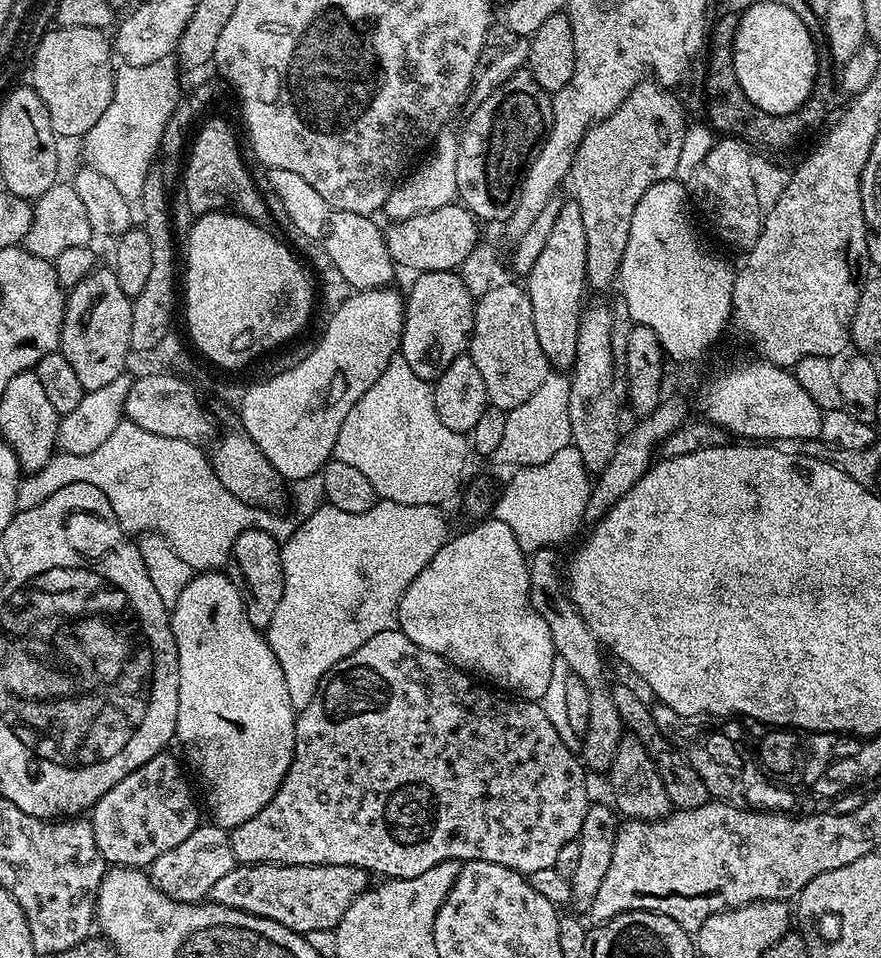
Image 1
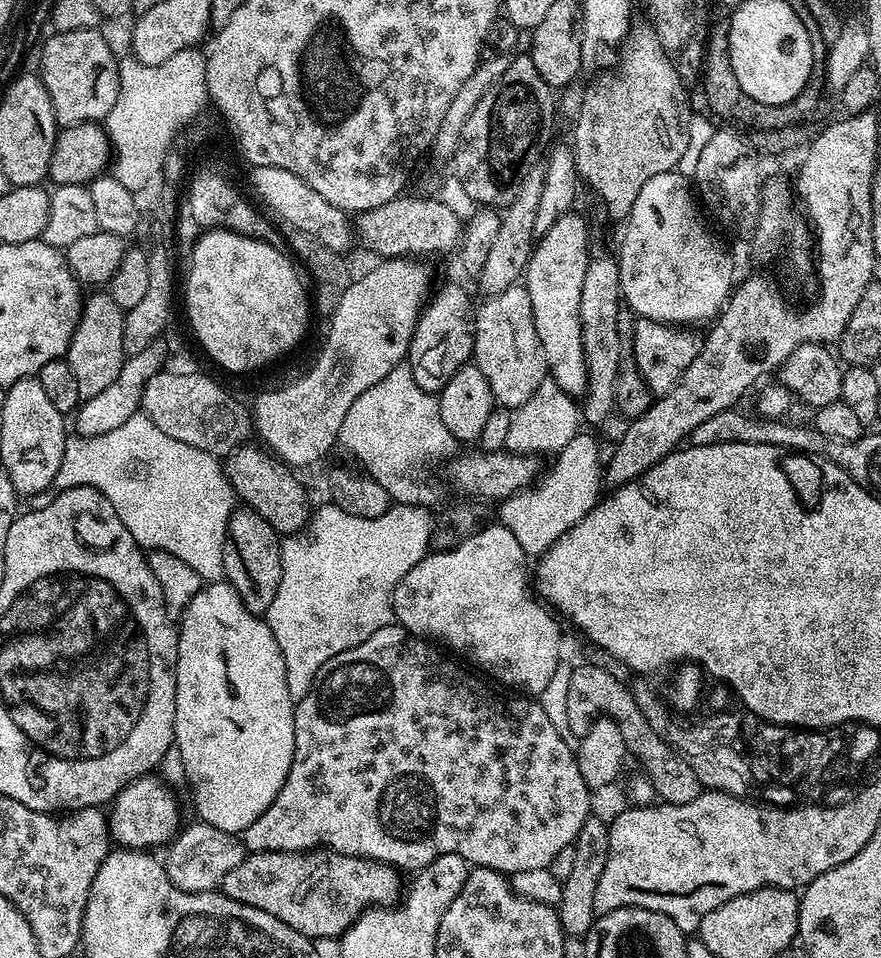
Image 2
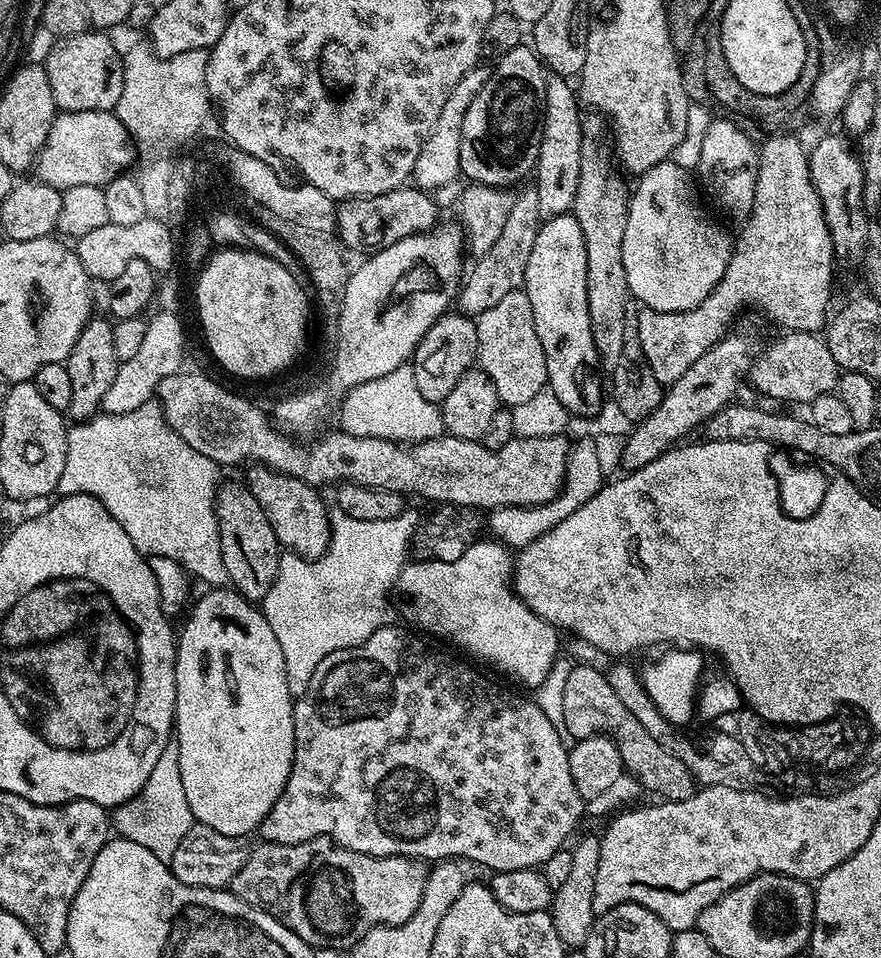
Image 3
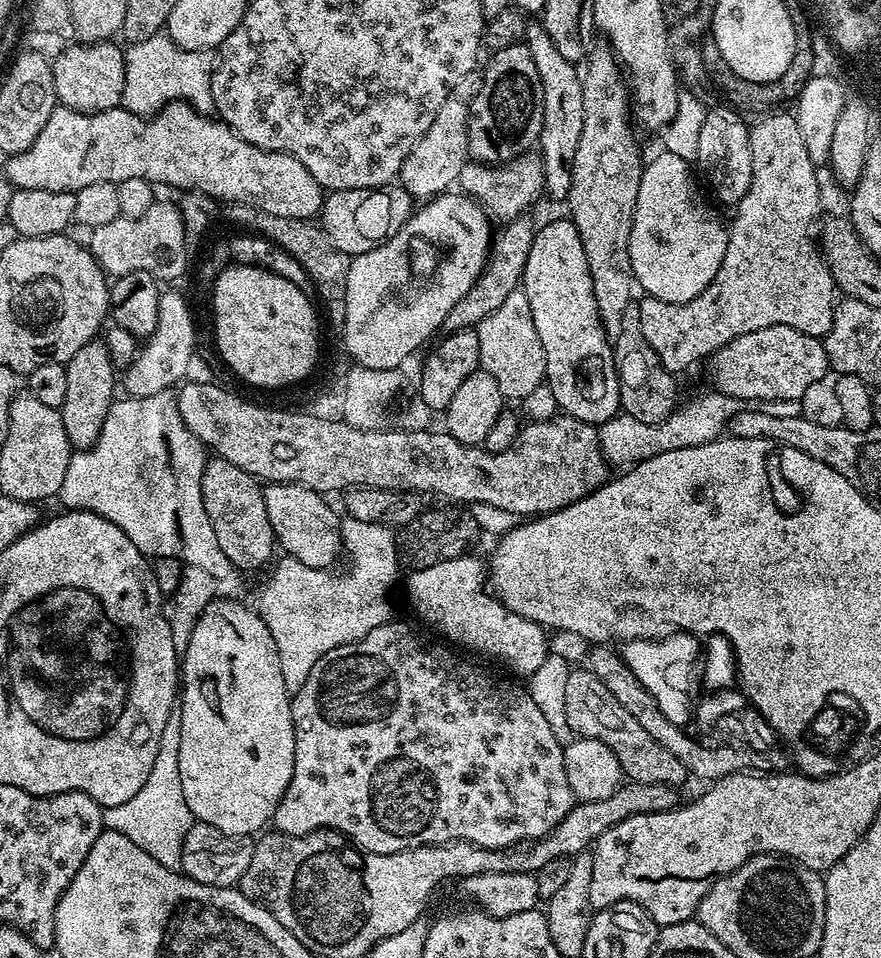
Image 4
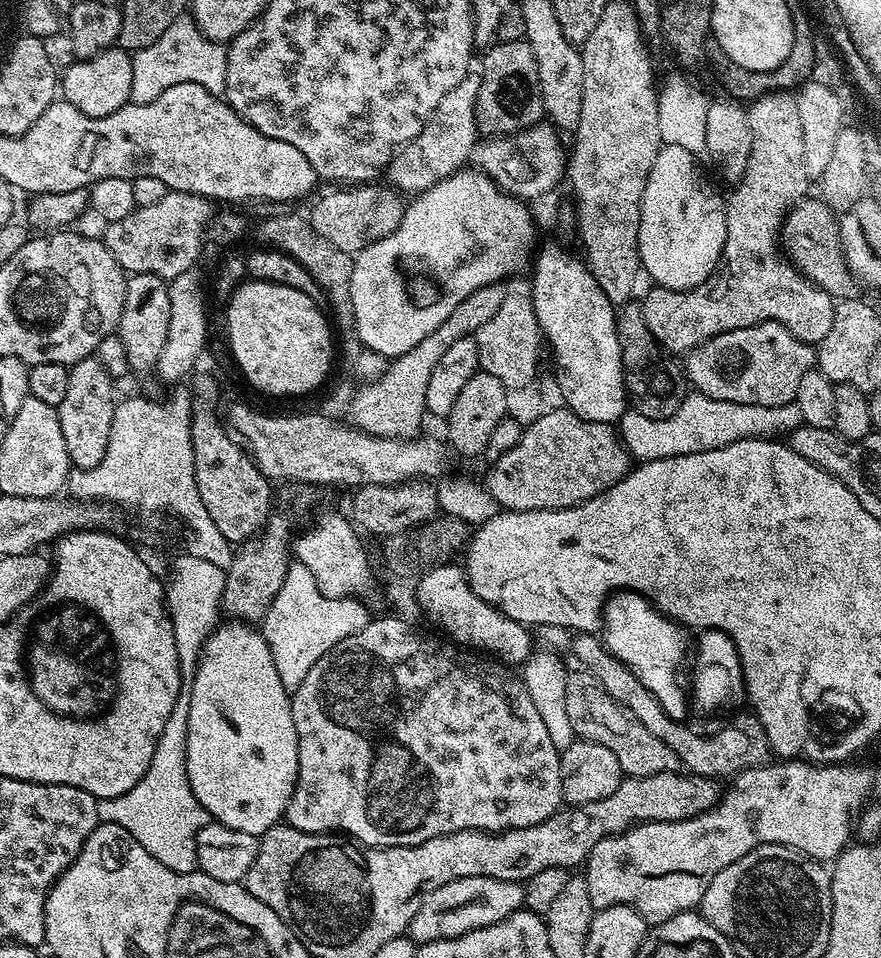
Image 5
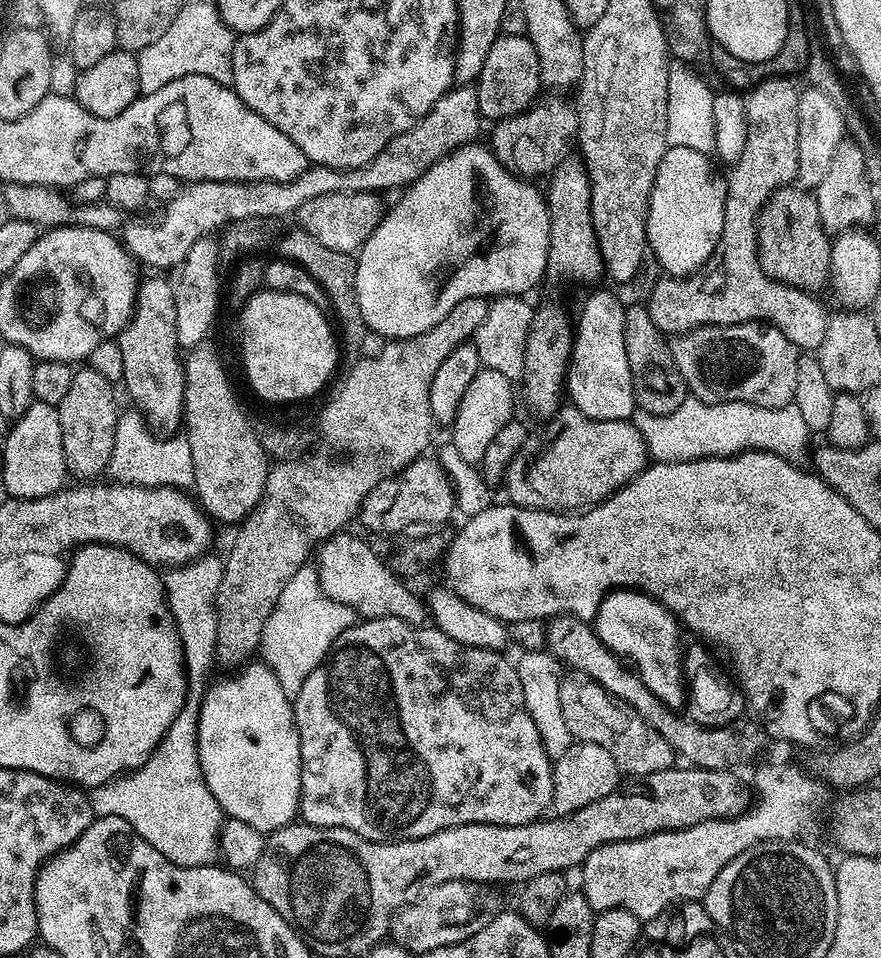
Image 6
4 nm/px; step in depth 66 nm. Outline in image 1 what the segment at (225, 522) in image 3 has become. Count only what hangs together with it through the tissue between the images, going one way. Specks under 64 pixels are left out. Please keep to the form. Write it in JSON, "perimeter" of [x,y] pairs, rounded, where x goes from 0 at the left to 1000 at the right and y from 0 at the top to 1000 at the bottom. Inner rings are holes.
{"perimeter":[[[281,551],[275,557],[270,557],[263,571],[261,581],[263,606],[272,618],[279,645],[284,645],[286,652],[296,658],[304,657],[306,648],[311,645],[311,637],[316,637],[316,628],[320,628],[322,596],[318,581],[319,571],[319,565],[314,561],[295,551]]]}

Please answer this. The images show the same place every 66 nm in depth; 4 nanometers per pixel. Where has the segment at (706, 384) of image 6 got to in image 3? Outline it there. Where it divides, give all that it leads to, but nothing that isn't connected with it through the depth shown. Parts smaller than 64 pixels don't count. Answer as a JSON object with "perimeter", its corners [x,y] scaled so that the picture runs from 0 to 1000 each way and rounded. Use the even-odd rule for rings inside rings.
{"perimeter":[[[919,347],[889,348],[886,355],[868,362],[854,380],[851,401],[859,405],[867,413],[876,418],[896,418],[899,422],[921,423],[924,415],[939,409],[949,409],[955,384],[949,381],[947,370],[942,370],[939,358],[930,350]]]}

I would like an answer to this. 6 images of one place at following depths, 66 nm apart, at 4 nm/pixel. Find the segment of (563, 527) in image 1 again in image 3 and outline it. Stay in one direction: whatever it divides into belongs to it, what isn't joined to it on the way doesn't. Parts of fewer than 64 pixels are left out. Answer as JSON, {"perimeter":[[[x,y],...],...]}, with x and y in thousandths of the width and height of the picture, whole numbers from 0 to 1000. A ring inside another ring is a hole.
{"perimeter":[[[669,457],[669,459],[658,459],[655,463],[650,462],[645,473],[645,486],[640,494],[640,508],[637,509],[636,517],[630,518],[624,524],[605,530],[562,531],[561,539],[572,546],[571,567],[578,573],[589,574],[602,566],[615,562],[615,557],[620,557],[625,551],[633,549],[633,545],[638,545],[638,541],[647,541],[647,537],[652,537],[652,532],[656,532],[656,528],[670,524],[670,520],[674,520],[674,516],[679,516],[679,511],[687,501],[688,495],[683,491],[683,486],[679,486],[675,458]]]}

